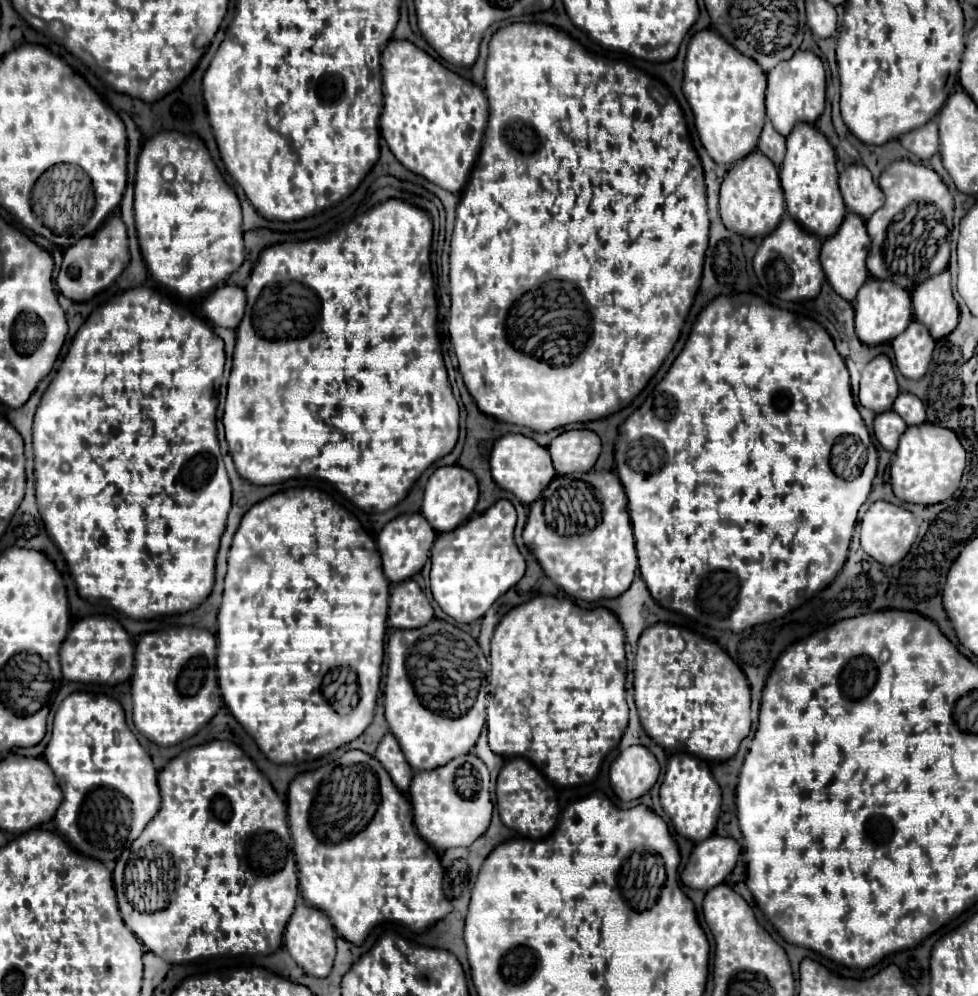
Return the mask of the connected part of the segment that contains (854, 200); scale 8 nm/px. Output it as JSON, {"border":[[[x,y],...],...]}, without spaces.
{"border":[[[863,164],[847,166],[839,176],[839,188],[847,210],[859,214],[863,220],[867,220],[885,202],[881,188],[873,182],[869,168]]]}

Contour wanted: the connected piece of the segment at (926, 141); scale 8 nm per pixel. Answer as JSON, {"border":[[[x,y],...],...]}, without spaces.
{"border":[[[927,122],[925,126],[911,130],[899,138],[901,146],[915,154],[921,160],[929,160],[937,148],[939,148],[939,132],[937,132],[937,122]]]}

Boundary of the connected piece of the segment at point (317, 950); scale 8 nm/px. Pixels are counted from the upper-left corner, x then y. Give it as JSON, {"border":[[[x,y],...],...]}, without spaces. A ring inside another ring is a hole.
{"border":[[[299,902],[295,906],[295,912],[285,928],[285,948],[289,950],[291,958],[309,976],[319,976],[319,978],[329,976],[329,972],[333,968],[333,960],[335,960],[335,938],[337,938],[337,932],[325,912],[321,912],[313,906],[307,906],[303,902]]]}

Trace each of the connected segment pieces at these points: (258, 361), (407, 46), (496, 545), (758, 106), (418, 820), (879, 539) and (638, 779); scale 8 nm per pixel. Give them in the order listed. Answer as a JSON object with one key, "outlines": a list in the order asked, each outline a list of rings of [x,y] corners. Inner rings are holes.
{"outlines":[[[[385,200],[369,212],[351,220],[331,238],[283,242],[265,248],[245,286],[247,312],[237,327],[237,346],[229,376],[229,390],[223,414],[229,454],[237,458],[237,472],[253,484],[277,484],[299,476],[317,476],[335,484],[355,506],[367,512],[385,512],[401,502],[417,478],[439,458],[449,454],[459,436],[459,406],[451,392],[439,338],[435,334],[437,300],[429,266],[433,238],[431,214],[403,200]]],[[[391,40],[381,54],[381,74],[383,74],[383,112],[381,112],[381,134],[387,140],[395,158],[411,172],[427,178],[429,182],[449,190],[461,192],[471,168],[479,156],[483,132],[487,126],[489,106],[483,90],[451,72],[427,52],[419,50],[407,40]]],[[[497,500],[481,516],[469,518],[459,528],[437,536],[431,548],[431,594],[447,616],[461,624],[471,624],[523,578],[525,558],[513,540],[515,522],[517,512],[513,504]]],[[[715,30],[697,32],[687,48],[683,92],[695,114],[699,138],[717,164],[733,164],[751,154],[765,122],[767,80],[759,64],[743,56]]],[[[463,754],[449,764],[429,772],[417,772],[409,788],[413,806],[413,820],[417,832],[435,850],[443,852],[455,846],[471,846],[491,822],[491,796],[489,796],[489,770],[475,754]]],[[[873,502],[861,522],[861,548],[883,566],[893,566],[909,552],[911,544],[917,538],[917,530],[919,526],[909,510],[891,502]]],[[[629,746],[611,764],[609,778],[615,794],[629,802],[653,788],[659,778],[659,762],[645,746]]]]}

